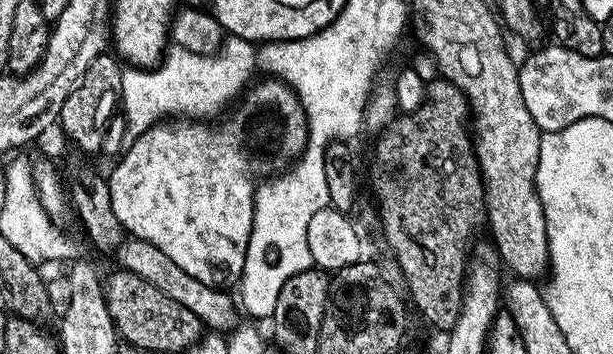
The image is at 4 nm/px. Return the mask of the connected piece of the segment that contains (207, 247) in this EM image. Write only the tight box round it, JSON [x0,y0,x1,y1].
[107,79,308,290]

